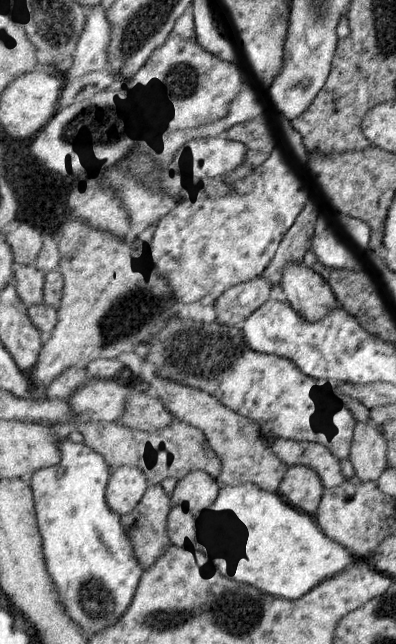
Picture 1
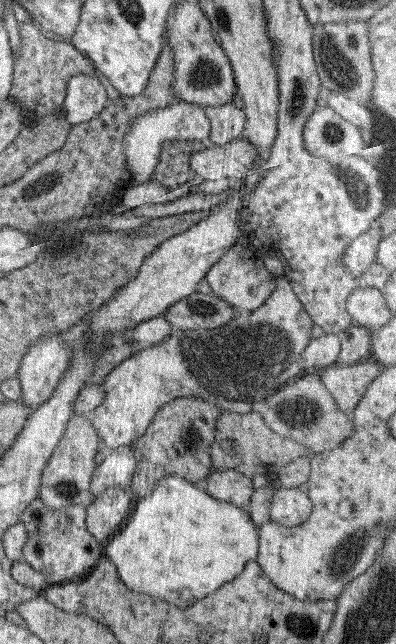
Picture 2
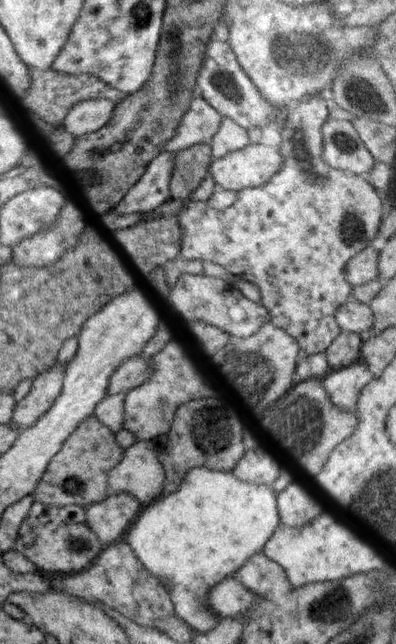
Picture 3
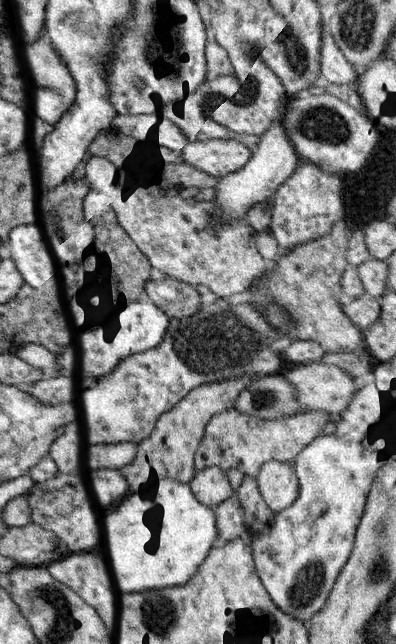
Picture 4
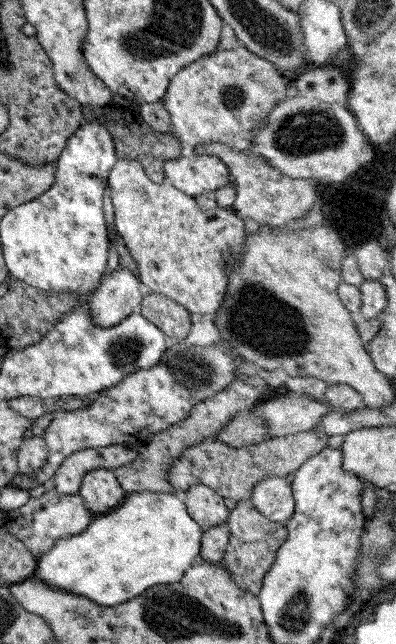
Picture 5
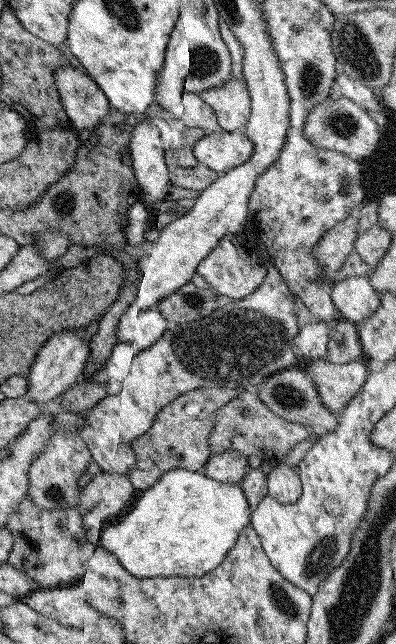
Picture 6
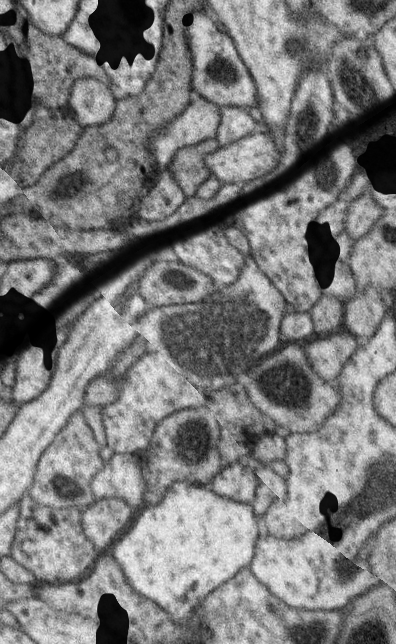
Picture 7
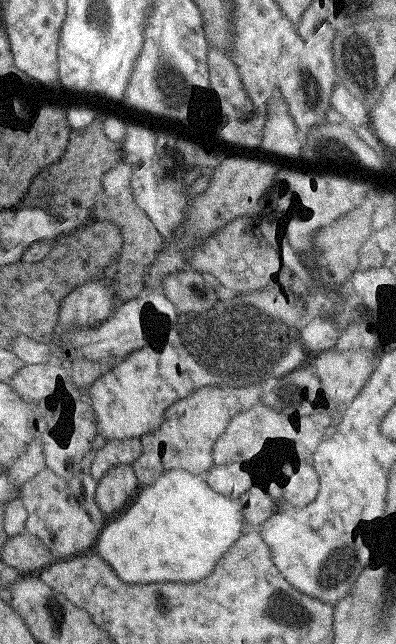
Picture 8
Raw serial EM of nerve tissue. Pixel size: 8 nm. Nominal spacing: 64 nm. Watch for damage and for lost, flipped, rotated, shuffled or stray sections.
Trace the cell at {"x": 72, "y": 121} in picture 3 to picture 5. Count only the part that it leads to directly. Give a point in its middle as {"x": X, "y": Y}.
{"x": 52, "y": 0}

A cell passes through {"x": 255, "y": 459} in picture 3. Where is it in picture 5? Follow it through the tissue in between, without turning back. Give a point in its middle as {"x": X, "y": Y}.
{"x": 206, "y": 507}

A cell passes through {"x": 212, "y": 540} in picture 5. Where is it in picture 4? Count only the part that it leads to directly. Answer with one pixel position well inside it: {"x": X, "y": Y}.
{"x": 230, "y": 522}

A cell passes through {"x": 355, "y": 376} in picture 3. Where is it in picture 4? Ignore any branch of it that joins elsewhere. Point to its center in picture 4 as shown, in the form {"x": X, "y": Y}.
{"x": 326, "y": 387}

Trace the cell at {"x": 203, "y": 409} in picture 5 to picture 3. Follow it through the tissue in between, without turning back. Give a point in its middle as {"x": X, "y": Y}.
{"x": 206, "y": 435}

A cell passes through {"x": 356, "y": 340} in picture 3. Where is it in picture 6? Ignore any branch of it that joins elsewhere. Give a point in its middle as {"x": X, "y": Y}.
{"x": 344, "y": 345}

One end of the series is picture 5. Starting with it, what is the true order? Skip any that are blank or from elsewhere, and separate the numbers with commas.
5, 1, 4, 8, 6, 2, 7, 3

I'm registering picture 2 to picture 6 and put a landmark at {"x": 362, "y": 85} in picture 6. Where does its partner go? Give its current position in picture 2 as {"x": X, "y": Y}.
{"x": 341, "y": 90}

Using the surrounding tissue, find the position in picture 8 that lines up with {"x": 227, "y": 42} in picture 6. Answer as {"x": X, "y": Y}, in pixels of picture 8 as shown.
{"x": 215, "y": 75}

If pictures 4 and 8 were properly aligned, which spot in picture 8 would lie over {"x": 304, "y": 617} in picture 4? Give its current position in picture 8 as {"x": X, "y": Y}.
{"x": 329, "y": 608}

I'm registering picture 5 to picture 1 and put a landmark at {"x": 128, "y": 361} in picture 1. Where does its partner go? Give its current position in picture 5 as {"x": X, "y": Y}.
{"x": 275, "y": 373}

